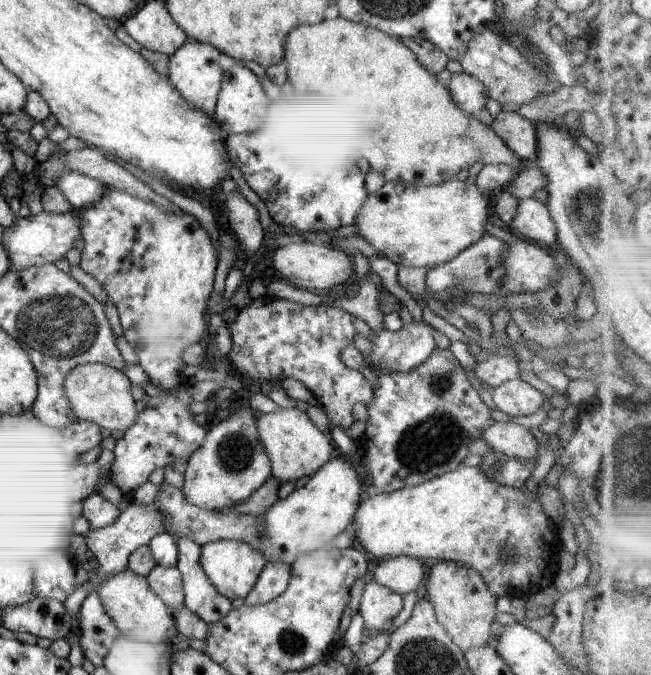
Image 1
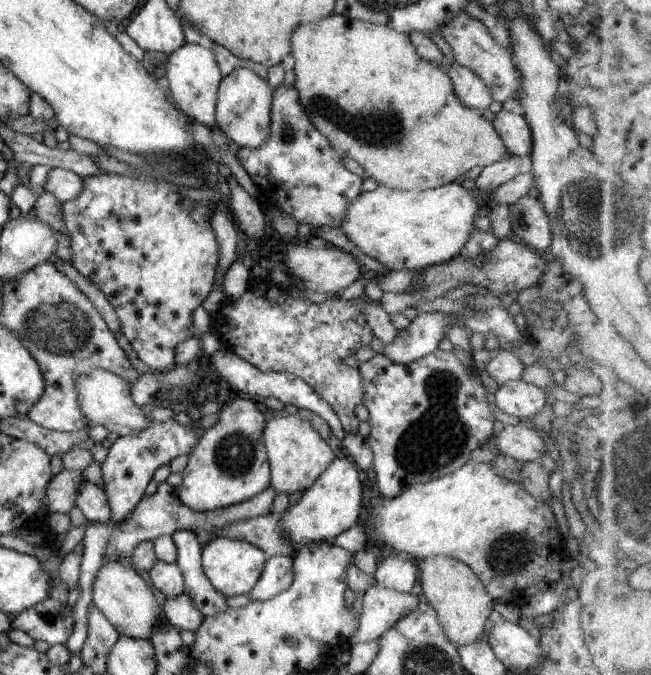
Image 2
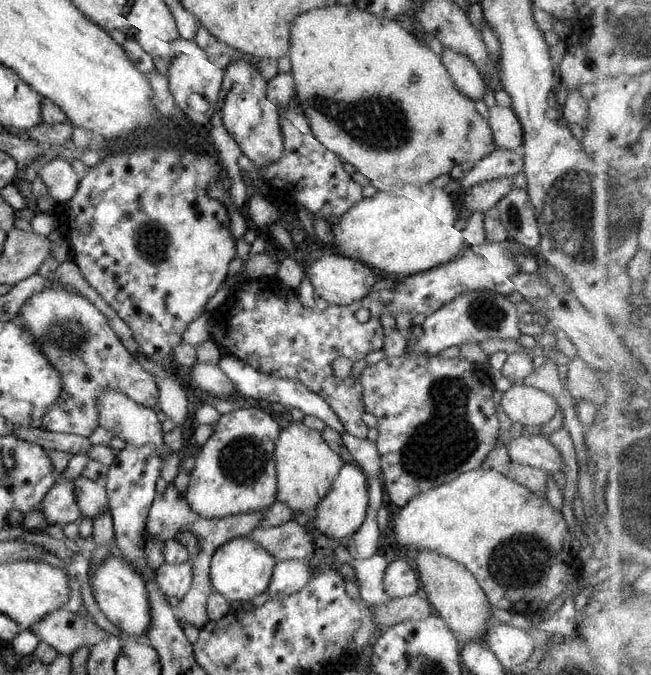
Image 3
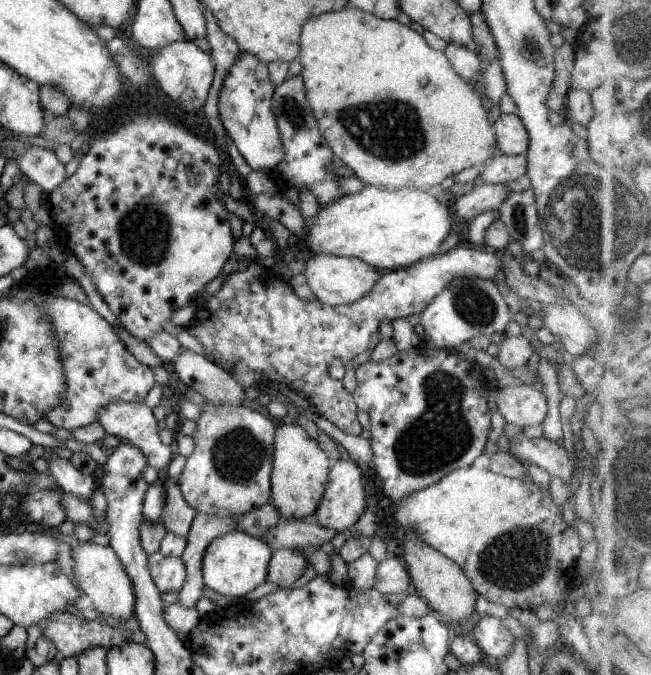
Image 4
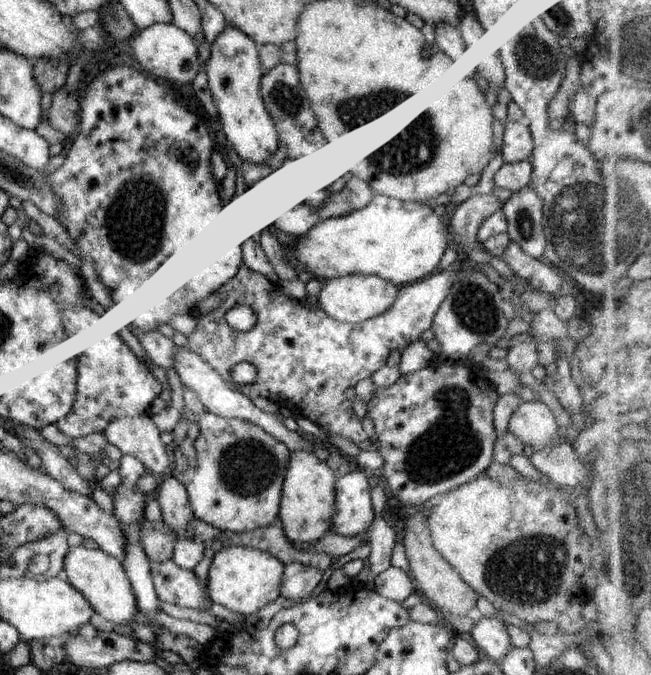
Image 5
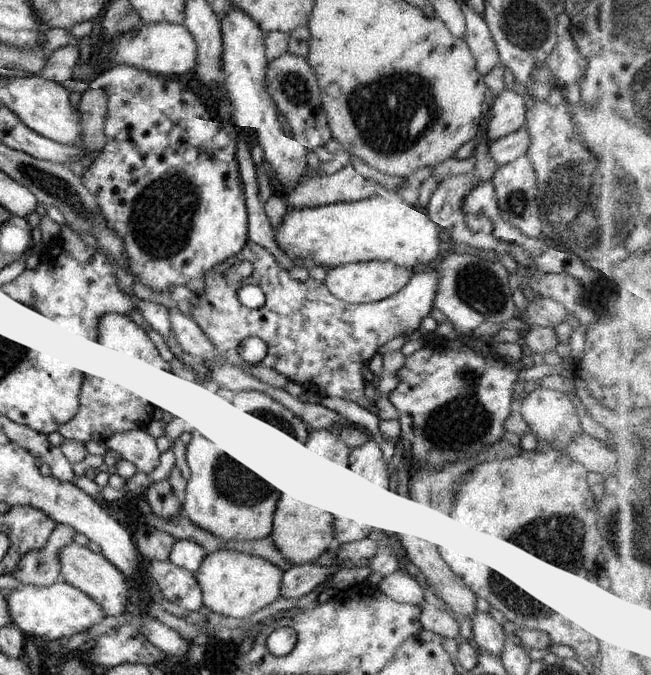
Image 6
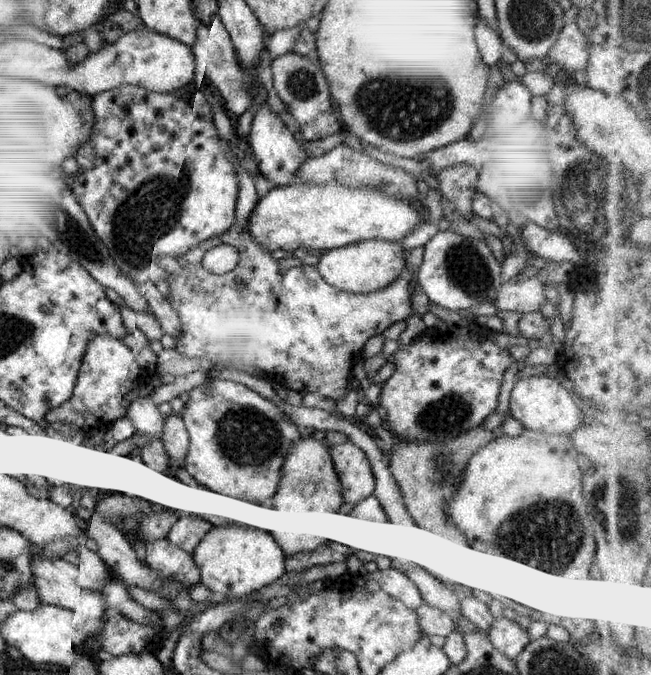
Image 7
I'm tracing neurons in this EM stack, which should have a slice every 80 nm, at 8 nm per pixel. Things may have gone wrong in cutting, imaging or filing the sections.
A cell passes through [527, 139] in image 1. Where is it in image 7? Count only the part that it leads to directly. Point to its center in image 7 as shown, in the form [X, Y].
[511, 107]

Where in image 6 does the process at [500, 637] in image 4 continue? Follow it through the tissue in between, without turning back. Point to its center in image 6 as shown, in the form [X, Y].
[489, 635]

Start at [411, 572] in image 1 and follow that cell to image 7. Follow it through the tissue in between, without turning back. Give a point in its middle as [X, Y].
[394, 582]

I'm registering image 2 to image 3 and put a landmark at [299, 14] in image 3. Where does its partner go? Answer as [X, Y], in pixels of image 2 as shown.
[306, 19]

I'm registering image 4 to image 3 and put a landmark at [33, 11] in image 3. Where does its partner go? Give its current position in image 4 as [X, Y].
[26, 6]

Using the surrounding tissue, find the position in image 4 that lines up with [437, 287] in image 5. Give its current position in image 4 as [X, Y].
[428, 274]

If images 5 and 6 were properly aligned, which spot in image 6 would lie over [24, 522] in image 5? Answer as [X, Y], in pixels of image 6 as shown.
[28, 522]

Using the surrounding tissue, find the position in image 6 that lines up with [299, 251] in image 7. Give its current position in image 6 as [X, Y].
[309, 269]

